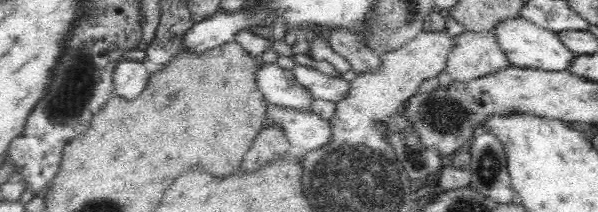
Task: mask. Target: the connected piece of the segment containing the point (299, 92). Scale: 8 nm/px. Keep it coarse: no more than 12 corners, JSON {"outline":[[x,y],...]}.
{"outline":[[263,63],[257,80],[268,104],[312,111],[314,95],[291,70]]}

